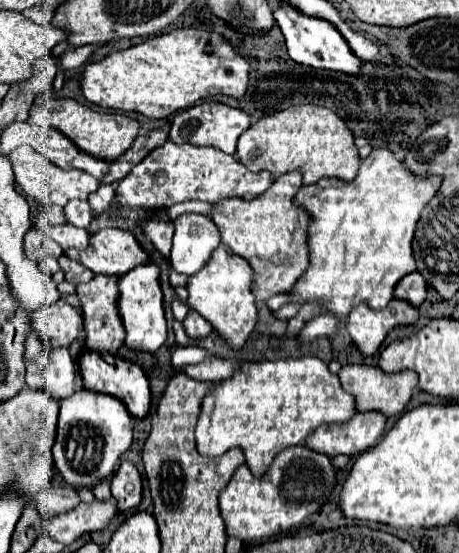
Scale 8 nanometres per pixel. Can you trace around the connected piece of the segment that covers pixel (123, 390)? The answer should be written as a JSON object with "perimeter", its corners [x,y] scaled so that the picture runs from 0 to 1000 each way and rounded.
{"perimeter":[[[190,633],[172,647],[172,669],[176,669],[181,698],[190,705],[207,705],[207,709],[224,709],[259,720],[290,756],[312,759],[312,752],[320,752],[320,731],[329,731],[329,705],[307,662],[246,640],[211,640]]]}

